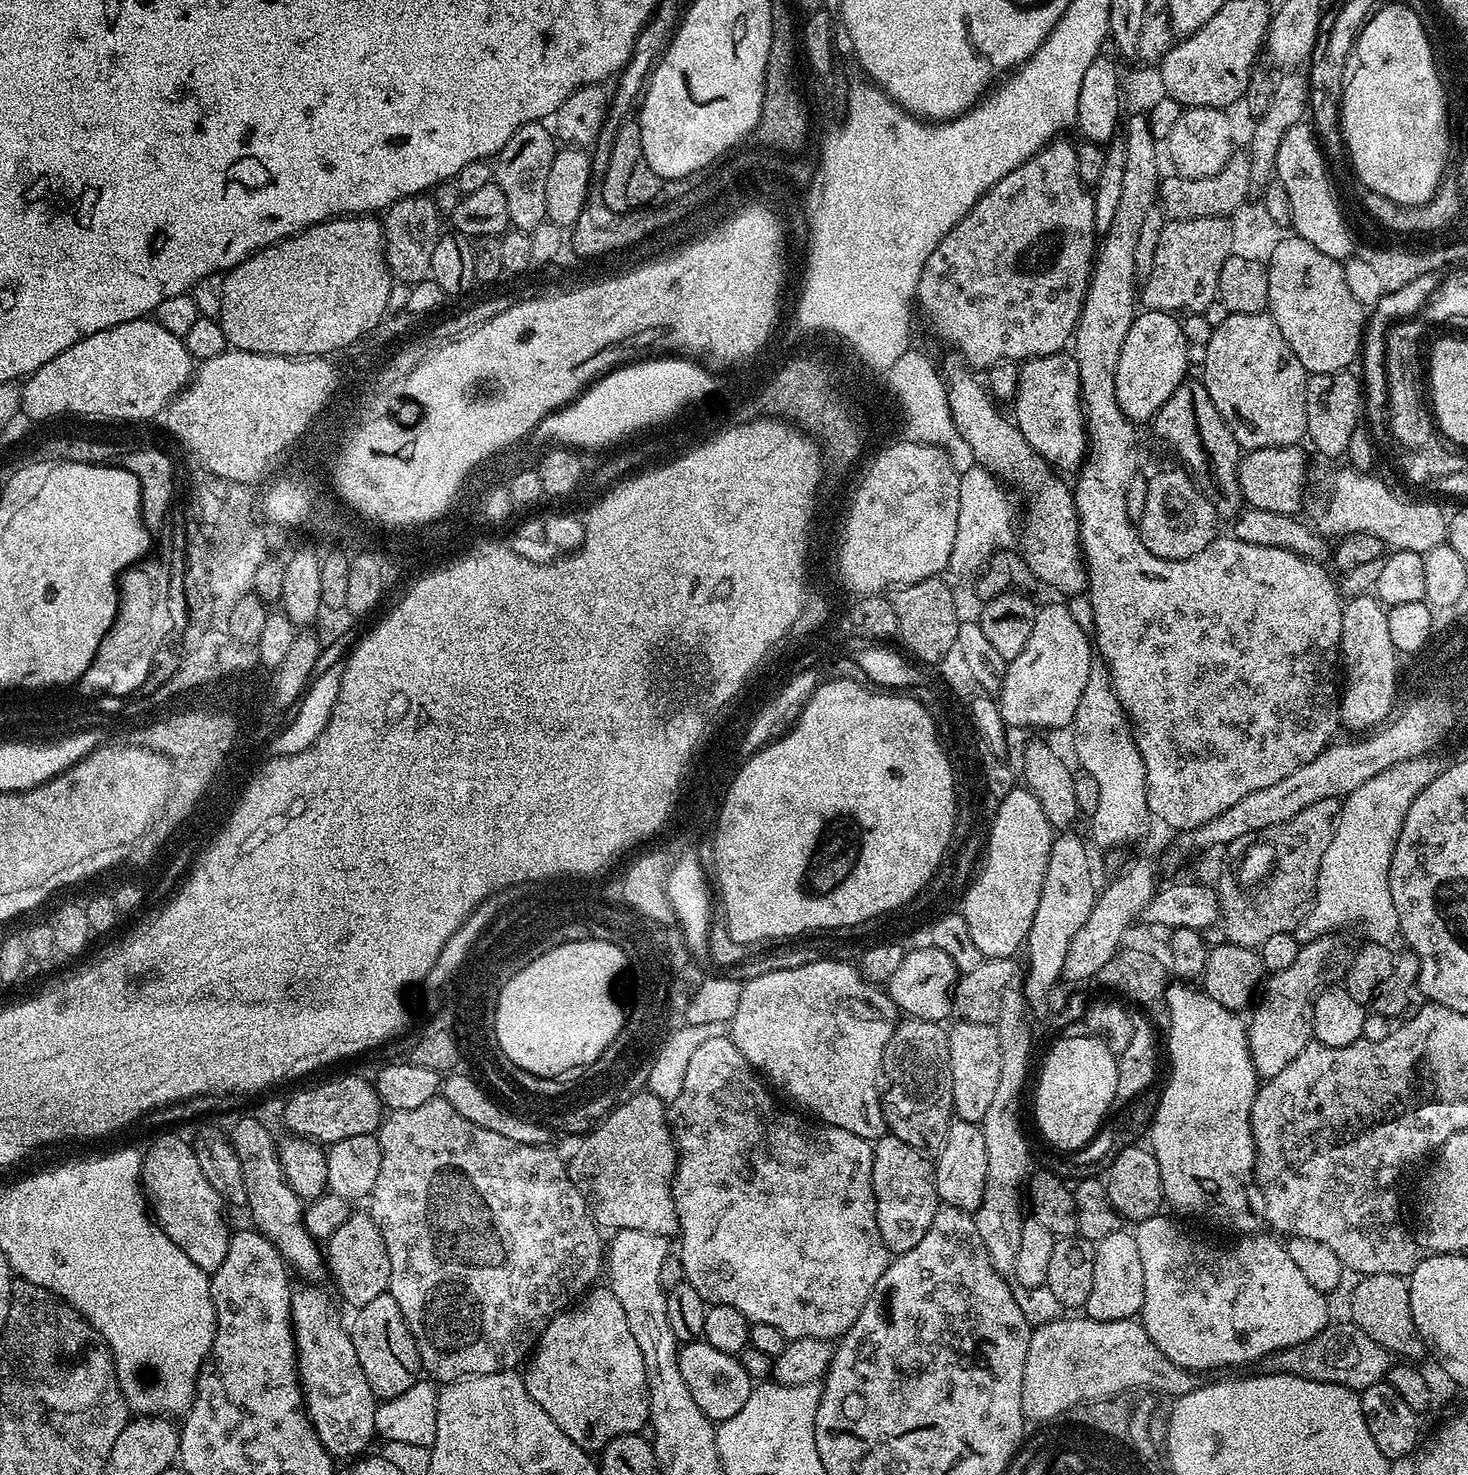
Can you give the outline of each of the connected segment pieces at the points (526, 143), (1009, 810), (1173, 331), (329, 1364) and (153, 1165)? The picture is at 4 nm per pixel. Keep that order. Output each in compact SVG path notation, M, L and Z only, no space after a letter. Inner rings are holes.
M547 123L523 124L510 142L494 157L494 183L506 197L510 209L510 225L515 231L531 234L546 220L546 178L550 178L550 162L554 162L558 141Z
M1019 787L1010 789L1001 798L1000 805L995 805L996 817L991 817L986 832L982 863L962 896L962 915L970 929L970 938L990 960L1007 960L1015 957L1019 948L1021 951L1025 947L1034 922L1034 910L1038 910L1046 862L1054 839L1054 829L1038 798L1027 787Z
M1144 310L1132 321L1126 334L1126 342L1122 342L1122 354L1118 354L1118 374L1114 374L1114 392L1118 394L1118 406L1122 414L1133 422L1159 417L1164 403L1184 383L1188 372L1188 352L1190 345L1183 336L1183 326L1175 315L1169 312L1154 312Z
M312 1282L292 1288L292 1332L296 1336L296 1369L304 1391L304 1409L320 1439L333 1458L356 1458L377 1435L375 1412L378 1401L362 1374L362 1362L354 1354L349 1329L340 1325L327 1294ZM361 1451L361 1452L360 1452ZM360 1452L360 1453L359 1453Z
M180 1136L158 1137L149 1146L148 1152L146 1148L143 1153L140 1183L144 1185L144 1195L151 1215L156 1225L166 1234L166 1238L170 1238L170 1242L177 1244L186 1254L186 1258L194 1262L194 1266L198 1266L209 1274L216 1272L218 1266L222 1266L222 1258L226 1258L230 1227L228 1228L227 1222L224 1221L224 1211L226 1211L224 1200L218 1194L218 1190L214 1190L214 1186L210 1186L209 1180L202 1174L202 1166L198 1166L195 1147L189 1141L187 1144Z

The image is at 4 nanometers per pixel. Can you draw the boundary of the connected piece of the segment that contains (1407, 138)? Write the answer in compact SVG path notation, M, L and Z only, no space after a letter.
M1403 2L1388 4L1377 7L1372 15L1364 22L1364 27L1360 30L1360 35L1356 38L1354 45L1354 63L1350 68L1350 75L1344 85L1344 101L1340 103L1340 118L1344 130L1344 147L1347 155L1352 156L1352 168L1356 171L1356 176L1365 185L1367 191L1377 192L1394 202L1400 200L1420 200L1434 186L1434 178L1440 176L1440 160L1442 158L1442 102L1438 100L1433 86L1434 74L1432 64L1426 58L1425 44L1427 39L1426 30L1419 21L1419 14L1410 9Z

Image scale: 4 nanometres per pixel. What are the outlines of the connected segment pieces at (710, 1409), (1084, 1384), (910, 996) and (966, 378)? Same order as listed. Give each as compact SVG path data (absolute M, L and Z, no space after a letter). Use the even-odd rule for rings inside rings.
M703 1338L685 1343L680 1348L678 1370L682 1370L682 1378L694 1402L698 1402L698 1410L702 1410L702 1414L709 1416L713 1422L721 1422L738 1414L754 1387L750 1374L746 1374L736 1356L714 1350L714 1346L710 1346Z
M1072 1314L1069 1320L1059 1318L1048 1324L1033 1327L1030 1350L1026 1350L1026 1370L1022 1374L1022 1410L1025 1421L1052 1420L1063 1417L1071 1408L1079 1409L1087 1400L1100 1400L1103 1396L1116 1396L1131 1388L1146 1388L1149 1393L1161 1392L1164 1396L1179 1398L1199 1388L1202 1380L1197 1373L1188 1372L1178 1366L1150 1342L1139 1319L1119 1320L1118 1322L1098 1322L1084 1314Z
M925 946L905 951L902 963L886 982L886 991L890 999L896 1003L897 1009L905 1017L913 1020L934 1020L944 1022L954 1012L954 993L958 973L954 962L942 950Z
M952 372L946 376L950 414L958 433L973 448L977 465L987 468L997 478L1012 478L1013 482L1024 491L1028 499L1028 514L1024 520L1024 560L1027 571L1036 576L1044 584L1049 584L1056 592L1065 592L1068 598L1079 597L1088 586L1088 570L1084 562L1084 554L1080 551L1080 519L1076 513L1076 498L1071 487L1068 488L1055 476L1047 460L1043 460L1036 451L1022 438L1018 426L1008 420L995 408L993 397L983 383L980 384L971 376L973 373Z

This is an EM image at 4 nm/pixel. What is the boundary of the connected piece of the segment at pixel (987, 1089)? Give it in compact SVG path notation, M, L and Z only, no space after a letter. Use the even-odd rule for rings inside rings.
M957 1019L956 1025L948 1028L948 1041L950 1042L950 1074L952 1075L952 1111L959 1119L979 1124L982 1118L986 1118L986 1109L994 1098L998 1087L998 1077L1002 1075L1002 1050L1000 1049L1000 1036L995 1027L982 1022L970 1022Z

